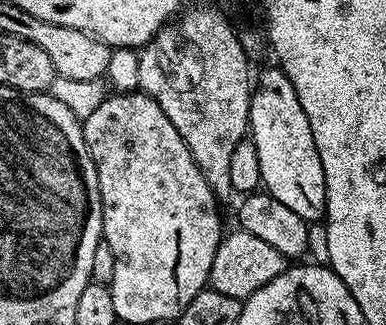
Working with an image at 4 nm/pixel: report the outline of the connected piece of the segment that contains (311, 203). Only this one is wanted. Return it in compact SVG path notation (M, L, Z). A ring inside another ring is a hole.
M271 65L262 76L257 76L256 86L250 96L250 120L252 122L252 138L256 145L256 153L260 153L260 173L265 194L277 195L282 205L288 205L292 213L301 219L318 221L326 214L326 182L324 181L324 165L320 165L320 153L316 149L316 141L312 137L312 125L308 125L308 117L300 105L300 97L296 97L296 89L292 89L292 81L282 72L281 67Z

